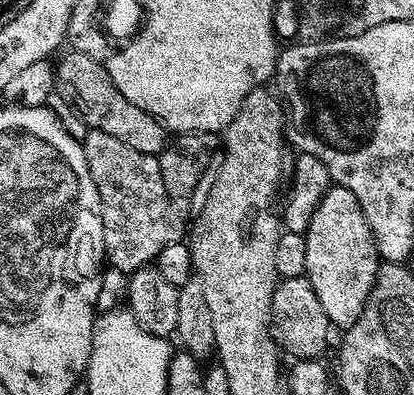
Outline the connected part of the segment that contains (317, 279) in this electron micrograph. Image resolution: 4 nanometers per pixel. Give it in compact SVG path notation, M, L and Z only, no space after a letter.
M338 186L328 188L317 210L313 210L305 233L305 275L336 329L345 330L361 318L380 263L379 251L375 248L369 222L365 222L361 202L357 202L357 194Z

